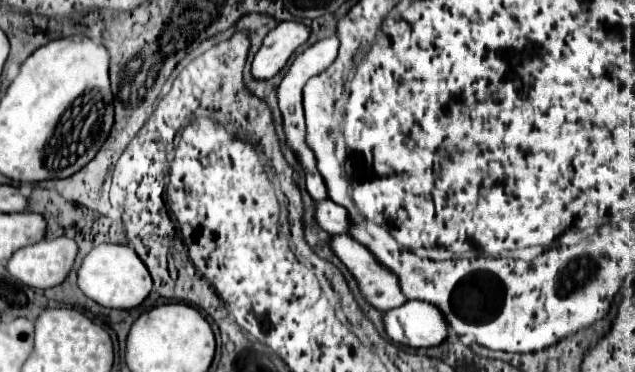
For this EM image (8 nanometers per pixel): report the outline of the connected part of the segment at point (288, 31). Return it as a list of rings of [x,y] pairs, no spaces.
[[[285,21],[267,33],[259,53],[253,59],[253,75],[257,79],[271,79],[277,75],[297,47],[307,43],[311,29],[303,23]]]

